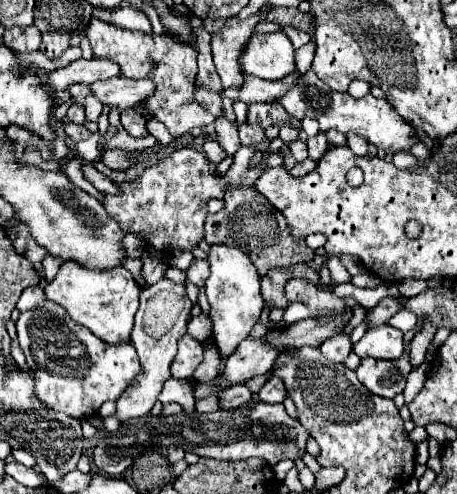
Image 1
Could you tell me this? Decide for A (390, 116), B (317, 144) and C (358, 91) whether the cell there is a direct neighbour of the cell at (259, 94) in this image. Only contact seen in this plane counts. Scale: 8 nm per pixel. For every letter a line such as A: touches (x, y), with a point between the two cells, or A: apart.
A: touches (289, 88)
B: apart
C: apart

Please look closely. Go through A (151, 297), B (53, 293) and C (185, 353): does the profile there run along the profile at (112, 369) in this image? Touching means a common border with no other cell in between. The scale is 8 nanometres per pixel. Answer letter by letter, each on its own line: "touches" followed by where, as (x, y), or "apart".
A: touches (138, 373)
B: touches (84, 325)
C: apart

